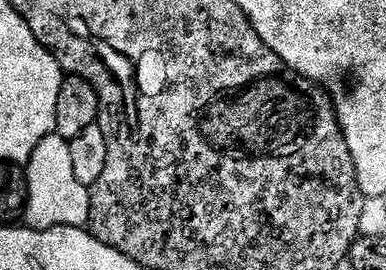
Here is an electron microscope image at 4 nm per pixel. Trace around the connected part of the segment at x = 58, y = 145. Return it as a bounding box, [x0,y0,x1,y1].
[25,133,91,230]

